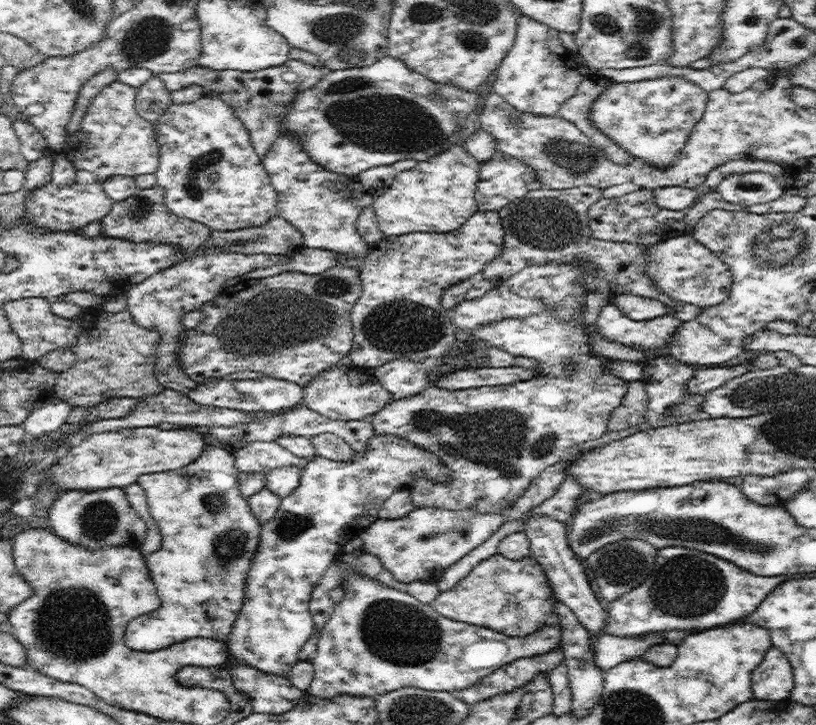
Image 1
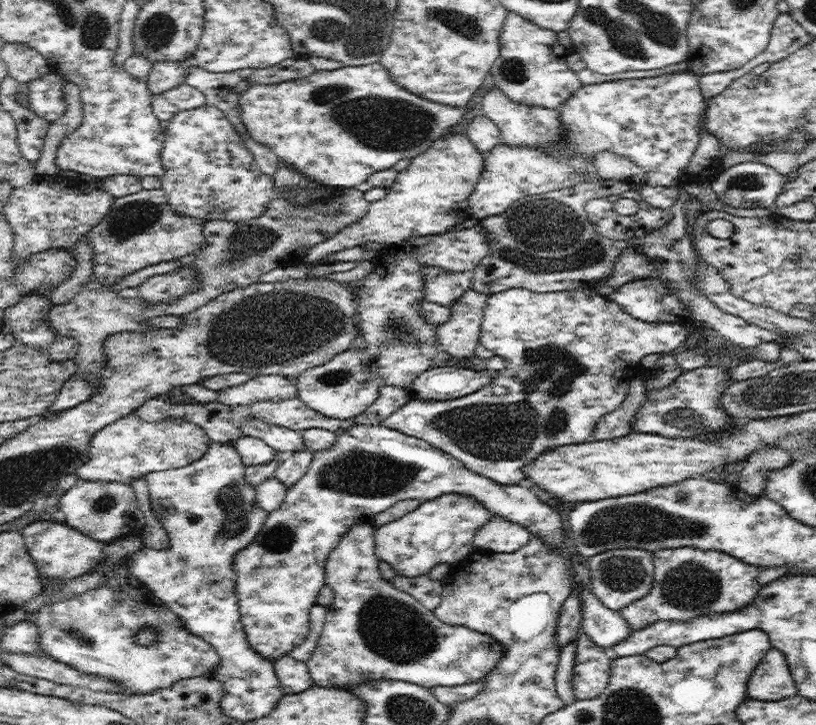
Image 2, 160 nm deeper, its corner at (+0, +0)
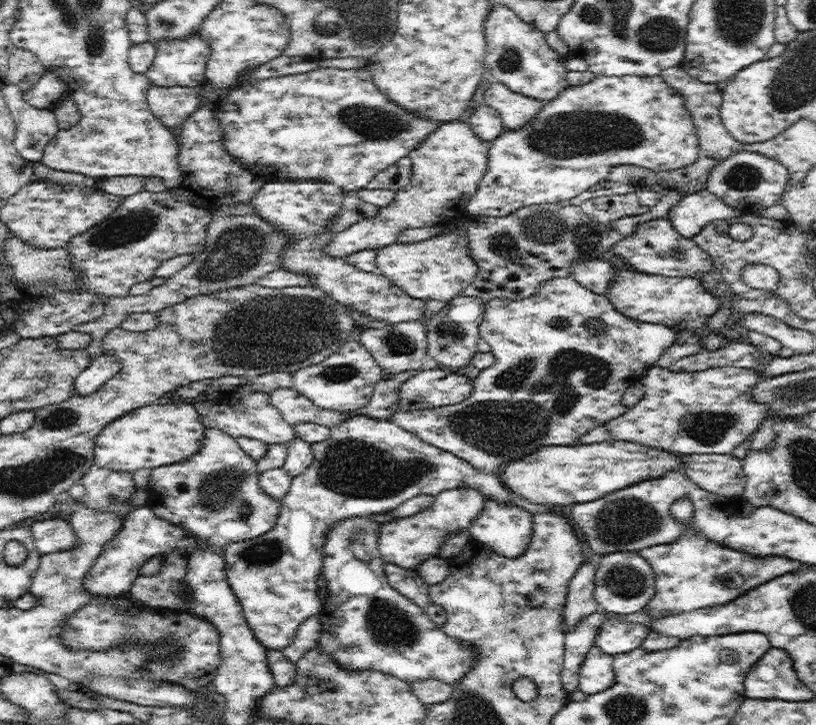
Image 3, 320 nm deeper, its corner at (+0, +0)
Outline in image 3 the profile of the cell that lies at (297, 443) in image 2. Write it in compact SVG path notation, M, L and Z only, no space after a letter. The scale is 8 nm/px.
M246 375L223 376L211 379L206 390L193 398L193 405L206 429L220 428L235 439L248 437L268 444L287 444L296 437L294 427L272 406L270 397L270 393L252 387L250 378Z

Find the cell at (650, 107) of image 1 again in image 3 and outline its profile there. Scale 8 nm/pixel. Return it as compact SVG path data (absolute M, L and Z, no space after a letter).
M660 75L657 76L598 76L578 86L568 86L560 94L552 100L549 100L538 112L536 118L525 124L524 128L518 130L505 130L501 136L491 144L489 148L489 159L487 160L487 171L482 178L476 194L468 201L465 208L465 214L468 216L491 216L504 217L512 212L516 212L518 208L528 206L530 204L542 204L548 202L560 202L562 200L570 200L575 196L582 194L585 190L596 186L599 182L607 179L610 171L620 164L632 164L646 168L651 171L673 171L676 169L690 166L696 162L699 153L699 137L692 117L685 107L683 96L680 96Z

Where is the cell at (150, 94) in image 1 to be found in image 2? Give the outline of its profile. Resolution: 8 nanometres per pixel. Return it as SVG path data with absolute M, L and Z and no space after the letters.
M182 60L178 64L171 62L158 62L153 64L149 78L147 80L148 88L153 94L153 98L169 91L175 86L185 83L186 75L190 71L190 60Z

